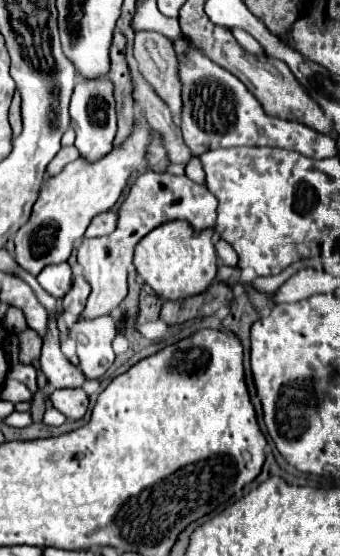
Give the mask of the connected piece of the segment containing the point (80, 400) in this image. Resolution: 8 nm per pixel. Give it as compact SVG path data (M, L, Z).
M81 387L79 389L55 389L51 393L51 403L69 421L79 421L87 413L89 395Z

